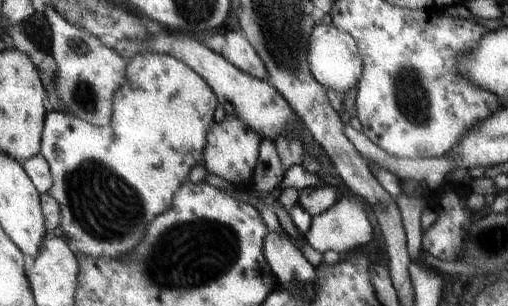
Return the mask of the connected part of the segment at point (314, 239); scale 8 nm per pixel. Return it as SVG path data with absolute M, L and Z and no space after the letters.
M343 196L329 210L314 216L309 230L303 234L304 240L311 248L321 254L327 251L343 254L345 251L359 251L375 240L373 227L358 196Z

